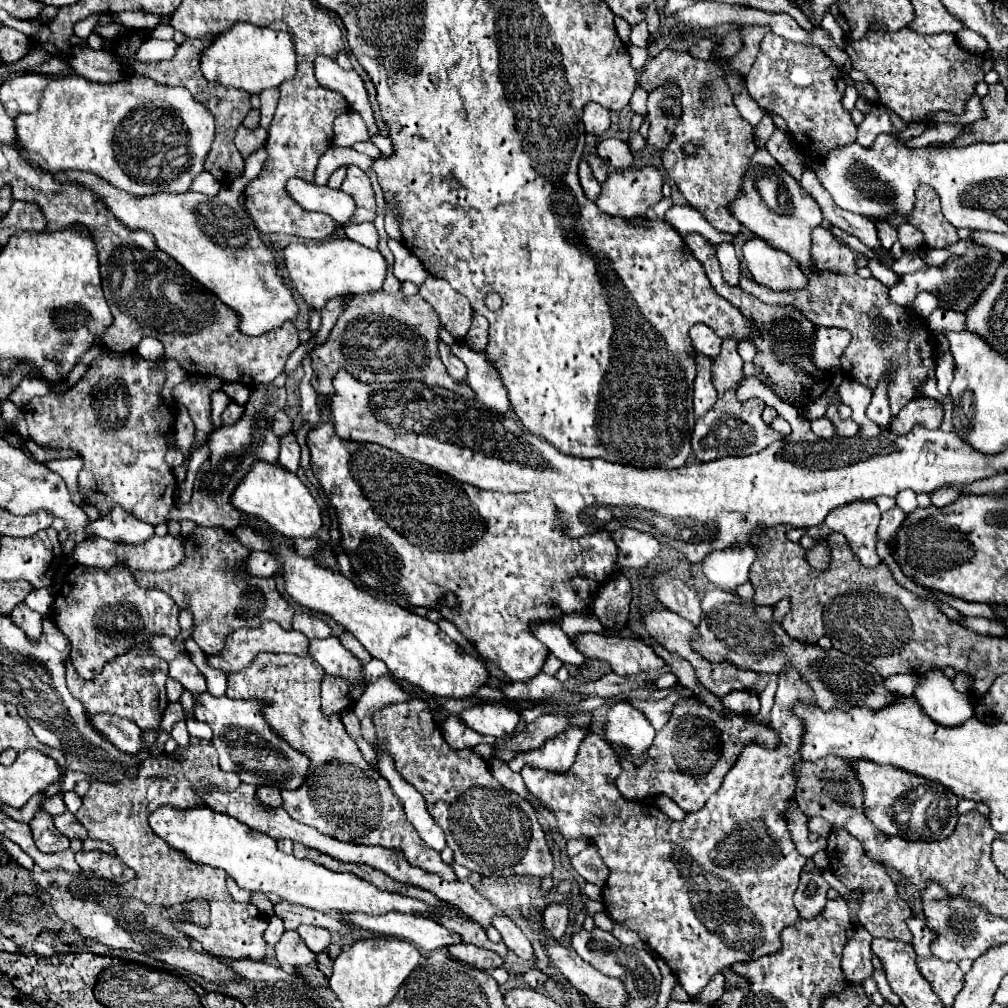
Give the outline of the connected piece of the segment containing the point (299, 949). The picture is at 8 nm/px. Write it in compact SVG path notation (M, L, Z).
M284 932L282 940L276 944L276 960L284 968L306 966L314 958L316 958L316 954L310 948L306 948L306 944L298 932Z

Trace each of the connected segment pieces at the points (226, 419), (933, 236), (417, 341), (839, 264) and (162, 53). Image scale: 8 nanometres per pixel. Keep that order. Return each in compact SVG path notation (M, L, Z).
M230 404L222 414L222 424L236 424L244 414L244 408L238 404Z
M918 188L916 208L908 222L926 234L926 246L930 248L944 248L958 242L956 228L944 218L934 188Z
M384 290L372 292L372 294L354 294L352 300L350 300L350 304L342 310L342 314L340 314L336 326L330 330L326 342L320 344L320 346L310 354L310 356L312 356L314 378L316 378L316 382L312 382L312 388L314 388L318 394L332 396L332 394L334 394L332 380L334 380L336 372L346 370L346 372L350 372L350 374L352 374L356 380L360 380L360 382L404 382L404 380L420 380L420 382L424 382L424 384L428 384L428 386L442 386L442 388L448 388L448 390L454 390L454 392L456 392L456 390L458 390L458 392L460 392L460 390L470 390L470 388L464 388L466 384L456 384L456 382L448 376L448 372L446 372L446 368L444 368L444 364L442 364L442 360L440 360L440 356L438 356L438 344L440 344L440 334L438 334L438 332L440 332L440 328L442 328L442 322L440 322L440 318L436 316L434 308L432 308L426 300L420 300L418 294L416 294L416 296L404 296L404 294L390 296L390 294L386 294Z
M822 226L812 232L812 260L820 270L836 270L844 274L856 274L858 254L852 252L846 244L838 242L832 232Z
M148 38L142 42L142 46L132 54L134 60L140 62L150 62L150 60L170 60L176 54L178 44L174 40L156 40L156 38Z

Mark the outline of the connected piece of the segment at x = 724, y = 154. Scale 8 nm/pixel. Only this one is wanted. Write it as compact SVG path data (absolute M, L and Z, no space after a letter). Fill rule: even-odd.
M664 50L644 66L638 78L640 86L646 92L652 92L652 88L658 88L668 80L678 82L682 88L682 116L676 124L672 142L664 148L664 152L660 152L662 166L668 172L668 176L676 182L676 188L682 192L688 204L696 208L718 232L738 234L742 226L732 216L730 206L742 194L742 178L746 174L750 158L756 152L752 126L736 110L732 102L732 92L724 88L724 80L716 64L696 60L690 54L684 54L682 50ZM682 56L684 64L680 64ZM704 82L712 82L718 90L708 100L700 100L700 86ZM692 140L704 144L700 144L700 152L690 158L684 156L682 144Z

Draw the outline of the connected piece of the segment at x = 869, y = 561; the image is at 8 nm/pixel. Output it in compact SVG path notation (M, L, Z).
M848 504L848 508L836 508L824 522L832 532L846 536L850 548L864 566L876 568L880 562L876 554L876 528L880 516L876 504Z

